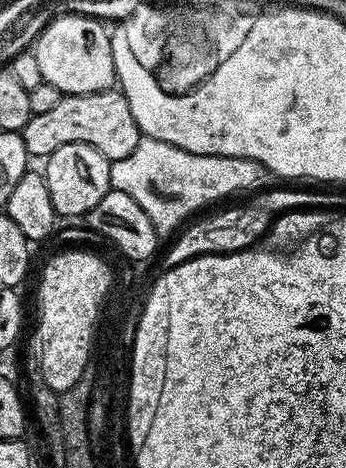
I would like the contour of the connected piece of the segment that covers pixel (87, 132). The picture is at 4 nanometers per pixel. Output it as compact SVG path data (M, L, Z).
M112 88L92 94L69 94L57 100L49 112L32 114L29 124L22 130L25 148L32 159L46 160L57 148L65 144L89 144L113 163L129 156L140 140L139 125L129 112L129 100L122 90Z

